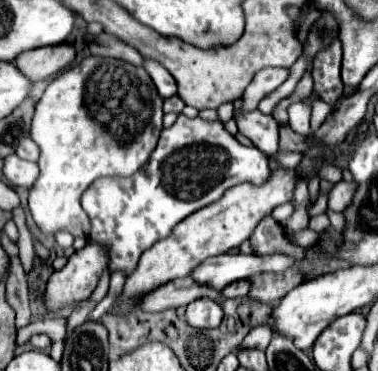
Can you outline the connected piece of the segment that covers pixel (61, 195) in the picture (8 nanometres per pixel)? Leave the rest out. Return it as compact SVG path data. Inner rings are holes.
M91 55L79 65L59 73L47 85L31 121L31 139L41 149L41 173L29 189L29 211L33 215L33 221L45 235L67 231L73 237L87 239L89 215L79 203L83 191L99 177L131 177L145 165L145 161L157 147L159 133L163 129L161 105L163 99L145 69L135 69L133 65L125 65L125 61L113 61L111 57Z

